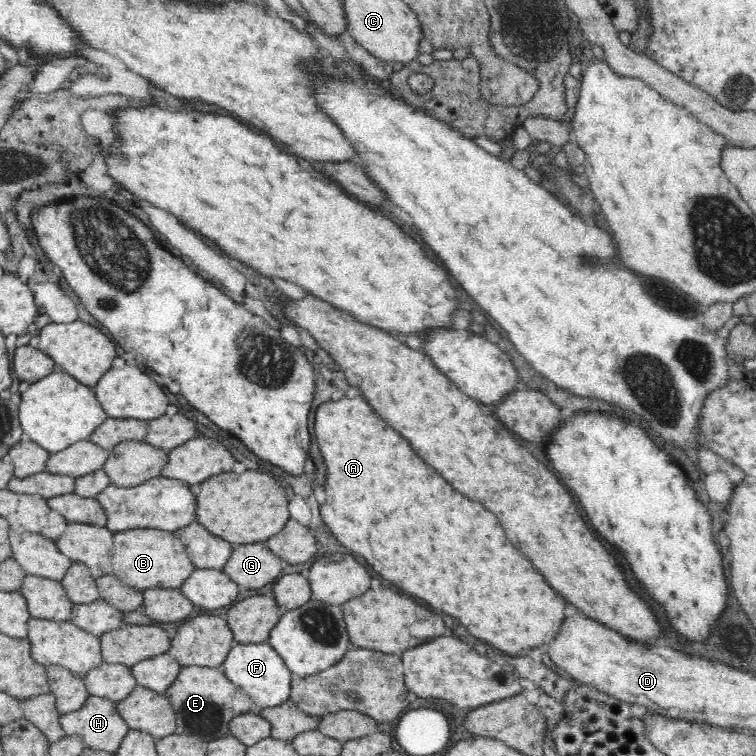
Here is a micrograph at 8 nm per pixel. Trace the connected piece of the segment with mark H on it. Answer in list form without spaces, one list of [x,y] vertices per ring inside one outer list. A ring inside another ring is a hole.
[[[90,695],[82,708],[62,714],[58,718],[58,722],[62,725],[62,730],[66,735],[78,735],[82,737],[82,742],[88,749],[115,754],[120,742],[122,742],[122,738],[131,729],[119,715],[115,705],[116,701]]]

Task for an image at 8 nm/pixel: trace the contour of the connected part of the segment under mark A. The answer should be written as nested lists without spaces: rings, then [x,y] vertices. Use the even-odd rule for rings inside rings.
[[[362,395],[354,398],[344,396],[338,402],[330,401],[318,406],[314,424],[318,446],[328,470],[326,502],[319,506],[320,513],[326,527],[340,544],[362,556],[384,580],[394,582],[402,592],[408,592],[410,596],[416,596],[458,618],[472,636],[486,640],[504,654],[518,656],[524,648],[544,648],[558,634],[564,620],[564,600],[546,584],[530,560],[512,546],[498,524],[498,518],[480,502],[472,502],[452,488],[434,468],[410,450],[410,444],[406,444],[394,428],[376,416]]]

